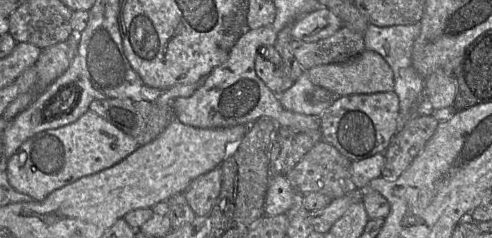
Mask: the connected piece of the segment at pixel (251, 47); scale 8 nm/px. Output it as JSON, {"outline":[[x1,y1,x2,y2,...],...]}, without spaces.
{"outline":[[263,26,257,29,247,28,237,39,229,51,229,57,221,65,215,67,201,82,196,91,189,97,179,97,173,101,172,110,174,119,196,128,227,128,236,125,251,125,260,118,273,120,277,126,286,127,294,132,318,131,321,119,316,115,305,115,286,110,280,103,278,96,272,92,255,72,255,57,258,49,264,45,274,45,277,33,272,26]]}

